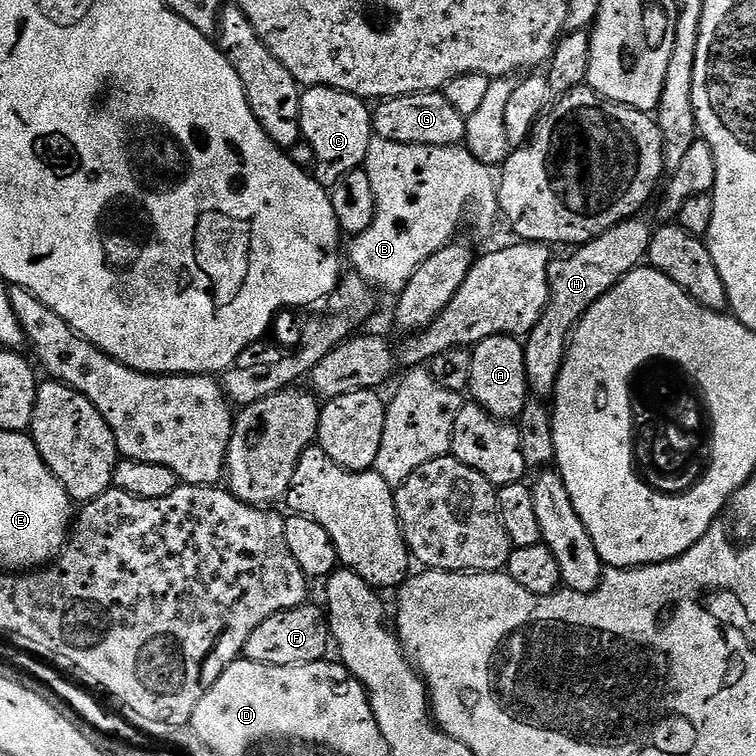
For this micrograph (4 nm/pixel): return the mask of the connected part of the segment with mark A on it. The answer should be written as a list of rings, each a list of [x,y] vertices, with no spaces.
[[[491,336],[475,344],[471,354],[474,362],[468,387],[471,399],[499,420],[515,421],[530,399],[523,343],[514,336]]]

